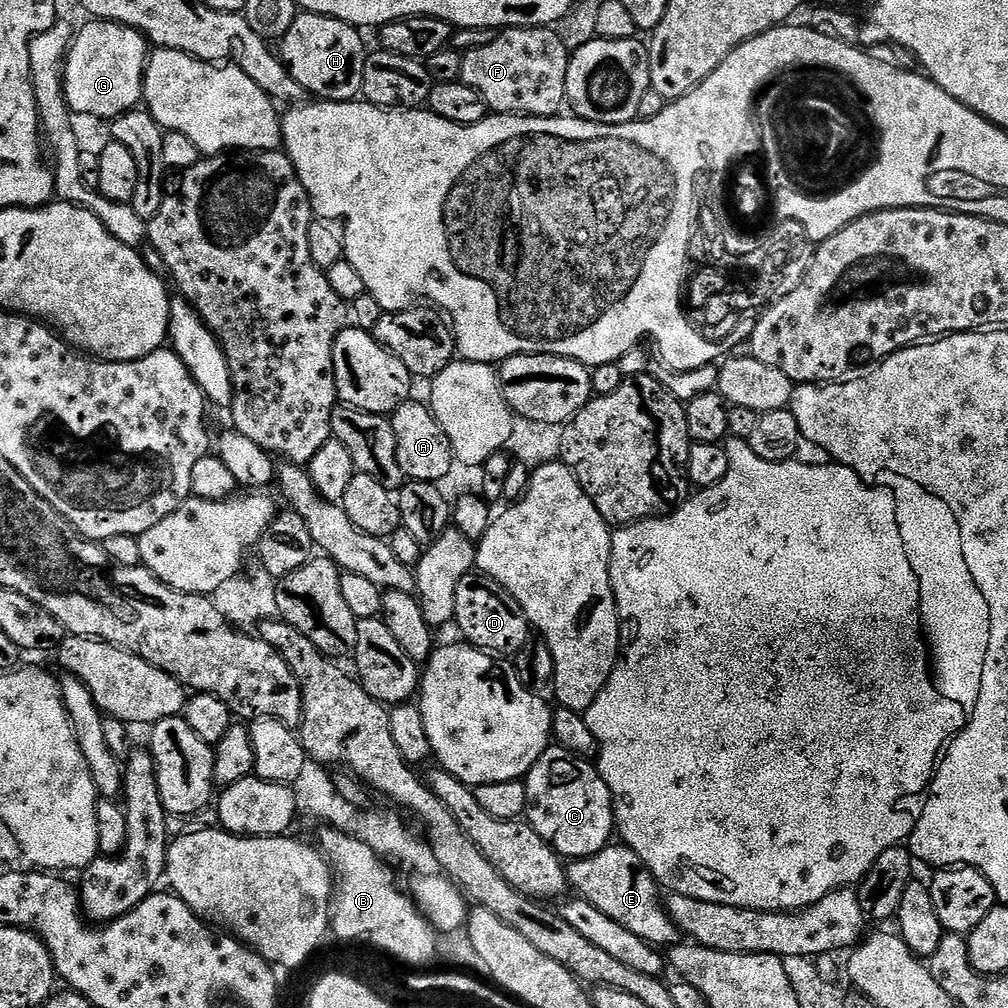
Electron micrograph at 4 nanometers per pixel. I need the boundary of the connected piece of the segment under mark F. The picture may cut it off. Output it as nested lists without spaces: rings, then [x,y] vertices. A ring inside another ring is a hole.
[[[555,27],[505,28],[497,31],[494,42],[463,53],[459,83],[470,86],[486,102],[486,106],[501,116],[555,116],[566,104],[566,70],[570,53],[562,46]]]

